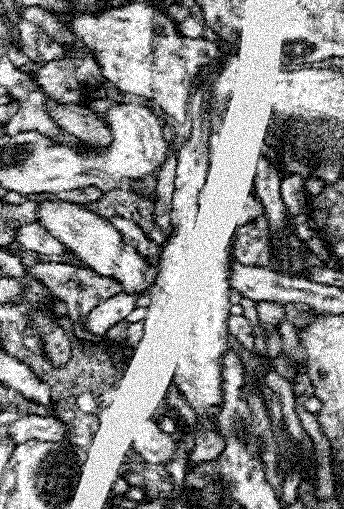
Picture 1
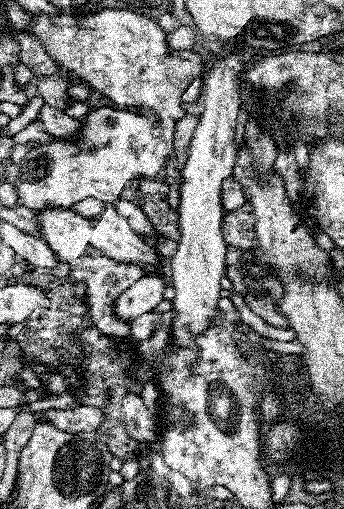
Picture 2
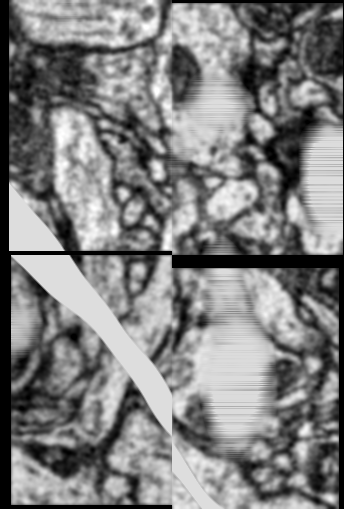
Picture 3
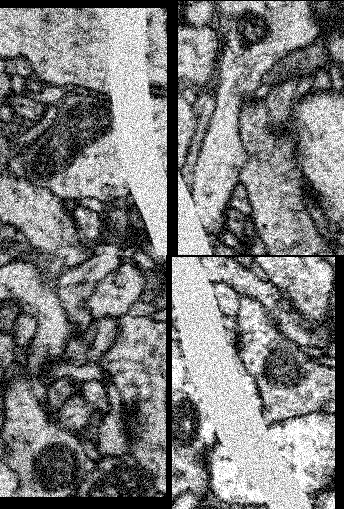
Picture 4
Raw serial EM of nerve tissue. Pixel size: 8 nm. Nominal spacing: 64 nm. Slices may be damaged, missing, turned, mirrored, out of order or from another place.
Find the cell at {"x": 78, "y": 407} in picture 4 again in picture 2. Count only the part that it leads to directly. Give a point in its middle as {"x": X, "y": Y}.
{"x": 86, "y": 419}

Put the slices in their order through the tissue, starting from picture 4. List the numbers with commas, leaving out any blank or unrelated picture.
4, 3, 2, 1

